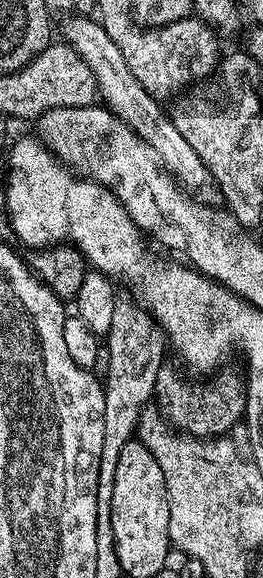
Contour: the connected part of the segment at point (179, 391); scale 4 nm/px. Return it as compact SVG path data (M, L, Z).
M161 368L157 371L154 404L164 419L181 433L204 439L221 437L240 424L247 413L247 386L244 378L240 374L238 377L235 373L223 372L216 372L203 380L186 381L177 370Z

